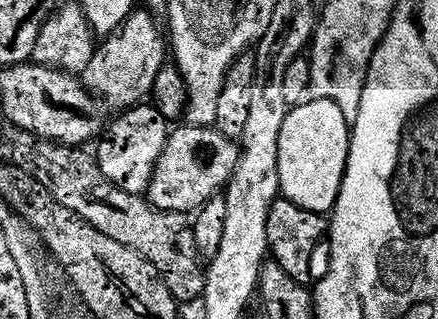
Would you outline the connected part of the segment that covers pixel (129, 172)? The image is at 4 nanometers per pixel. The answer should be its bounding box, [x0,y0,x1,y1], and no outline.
[95,102,171,196]

